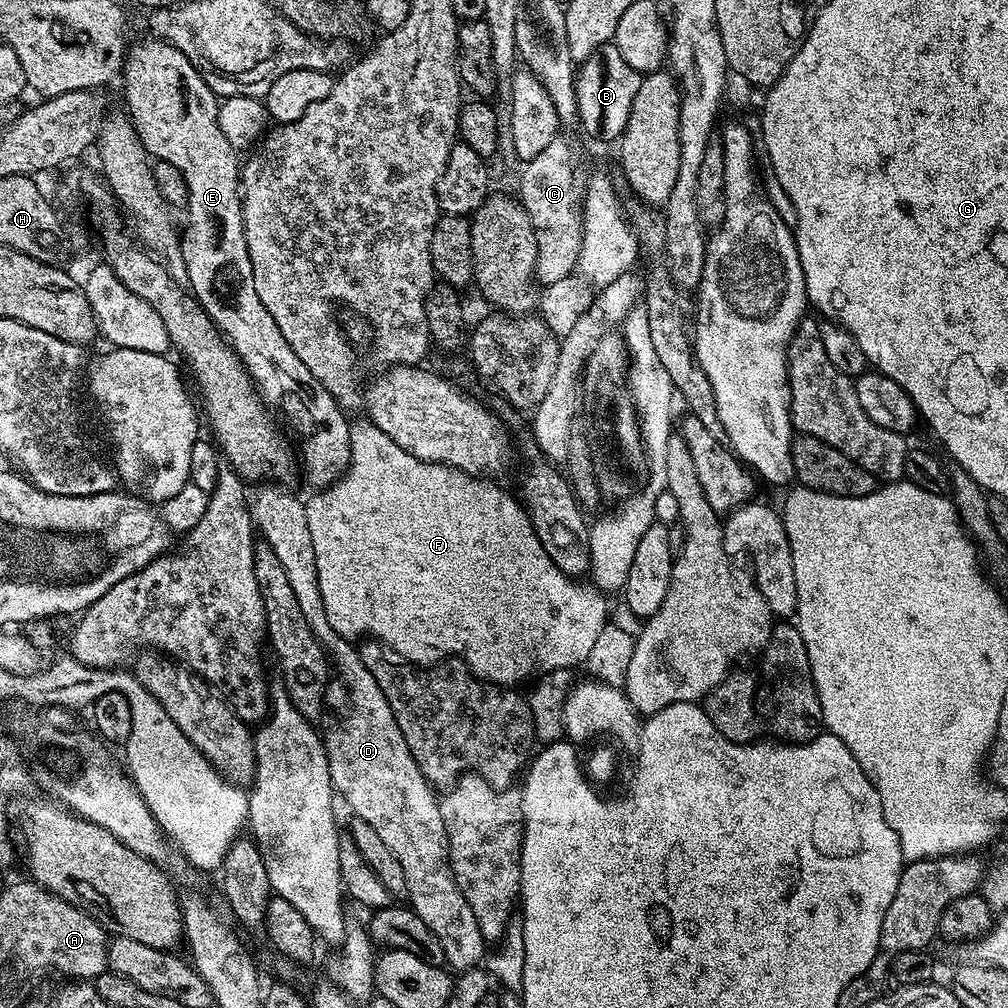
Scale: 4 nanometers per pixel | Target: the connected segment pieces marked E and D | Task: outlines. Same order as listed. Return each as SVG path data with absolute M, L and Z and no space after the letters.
M159 38L144 40L140 45L129 51L122 73L124 80L124 100L133 126L136 127L138 138L147 150L149 157L165 160L172 168L180 171L184 184L188 187L188 221L182 224L180 249L186 262L188 275L187 287L208 316L214 326L223 334L238 358L244 363L248 375L252 377L255 391L269 409L281 412L288 419L288 424L304 439L304 445L298 448L302 457L302 468L313 484L313 489L323 490L335 484L350 462L350 423L344 417L341 401L332 397L330 390L310 374L306 362L290 350L290 342L282 338L282 330L278 330L278 322L270 318L270 310L262 306L262 298L258 298L258 290L254 290L254 270L250 266L250 254L246 250L246 230L244 229L244 210L242 207L242 160L238 149L226 140L219 126L218 97L206 86L202 74L182 54L182 50L173 44L167 44Z
M268 486L260 493L253 495L250 500L252 519L255 527L264 534L265 543L274 554L278 554L278 562L282 562L282 568L286 570L286 578L290 578L290 586L298 597L298 606L302 606L302 614L306 622L310 622L310 628L318 638L324 651L330 657L331 667L340 675L344 688L348 691L348 717L341 728L333 730L326 736L328 750L328 765L330 766L330 778L332 787L353 808L355 819L370 822L375 832L382 837L382 842L390 846L394 858L402 866L406 874L407 903L412 911L434 930L434 938L442 946L444 964L452 970L475 968L485 959L486 941L482 930L478 926L478 918L474 918L474 910L470 910L470 902L458 890L458 882L452 873L452 864L448 860L448 835L442 818L440 800L435 789L418 769L418 762L410 754L410 746L406 746L406 738L402 738L402 730L394 718L394 710L390 710L390 702L386 694L382 694L382 686L374 682L374 674L366 668L366 662L362 662L359 647L349 637L339 636L332 629L330 618L326 616L326 606L323 605L322 590L318 580L318 566L314 560L314 541L310 538L310 526L306 523L305 501L283 492L283 487Z

